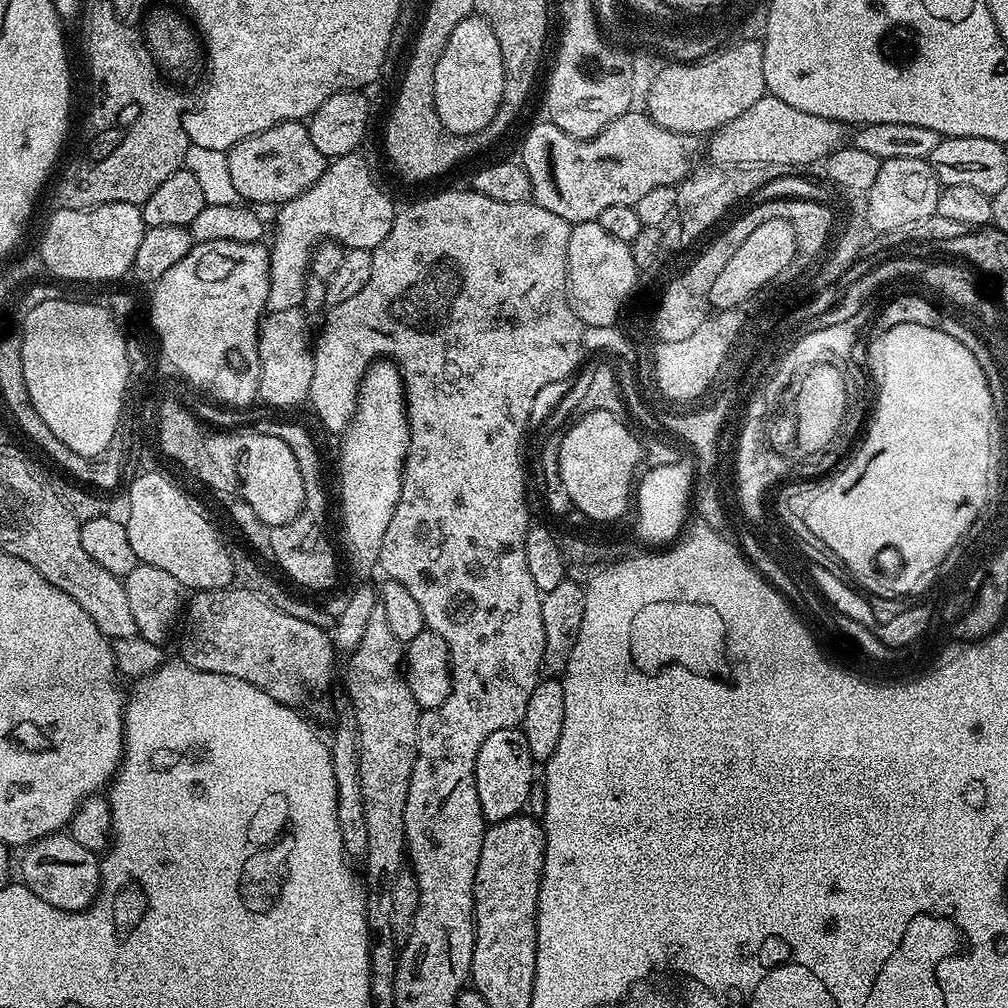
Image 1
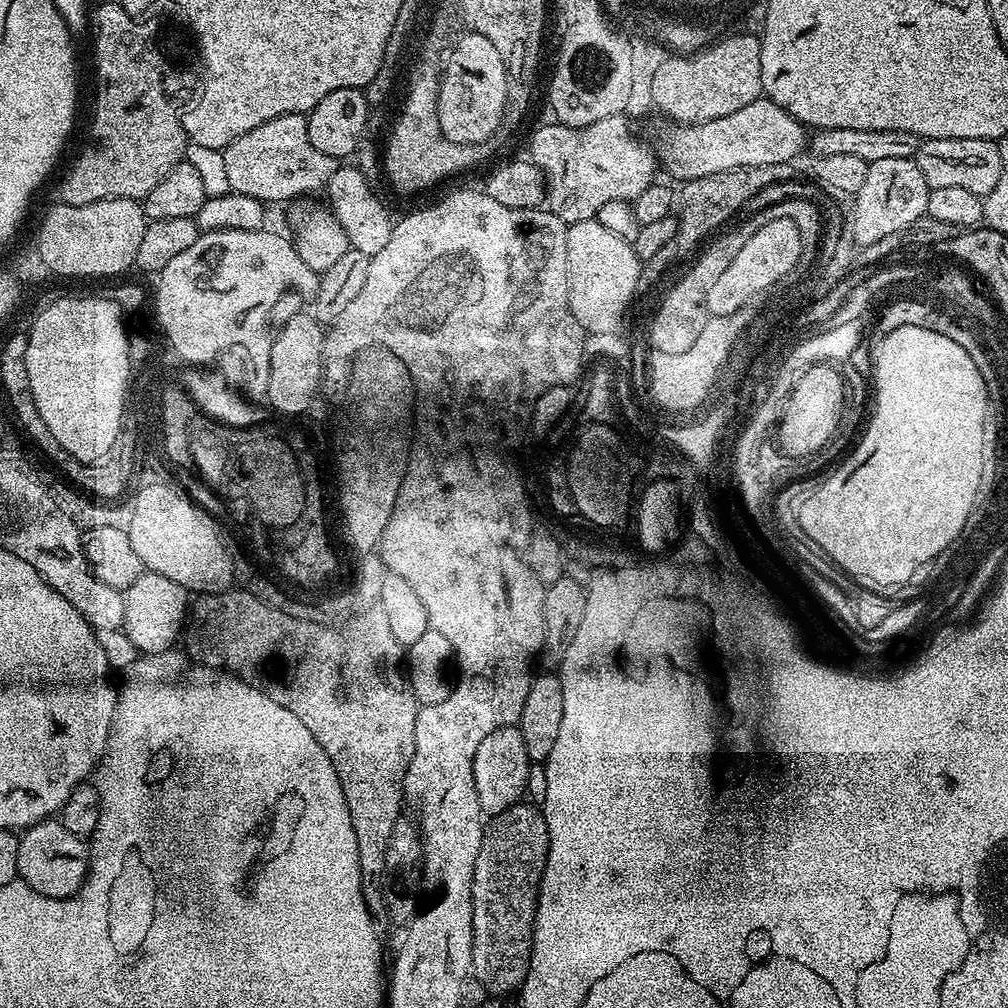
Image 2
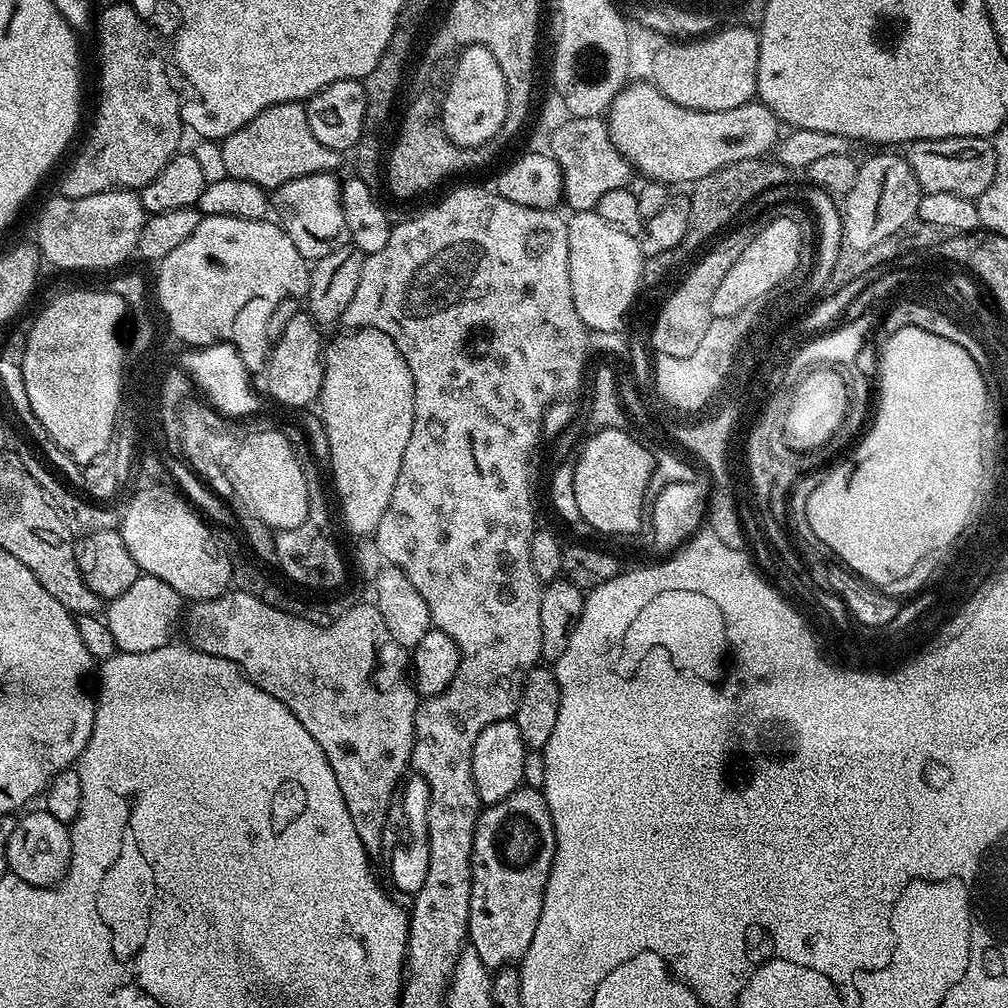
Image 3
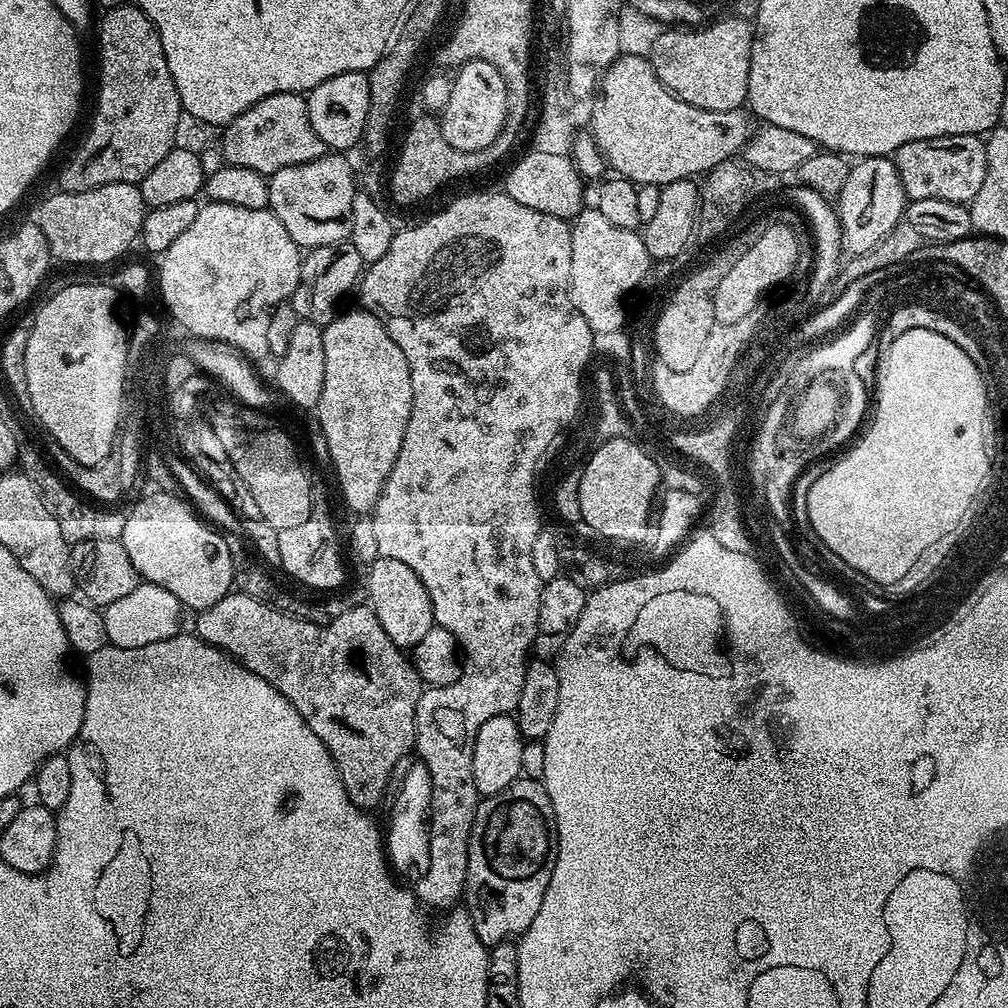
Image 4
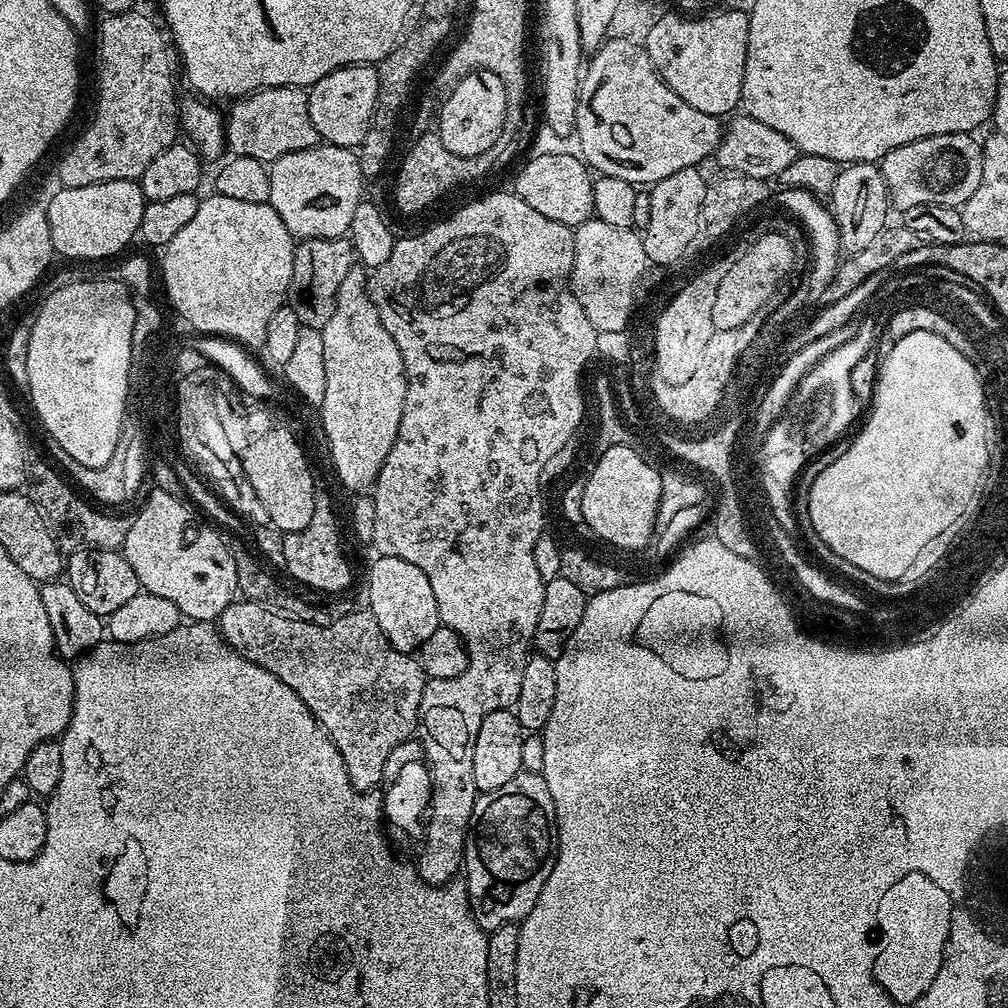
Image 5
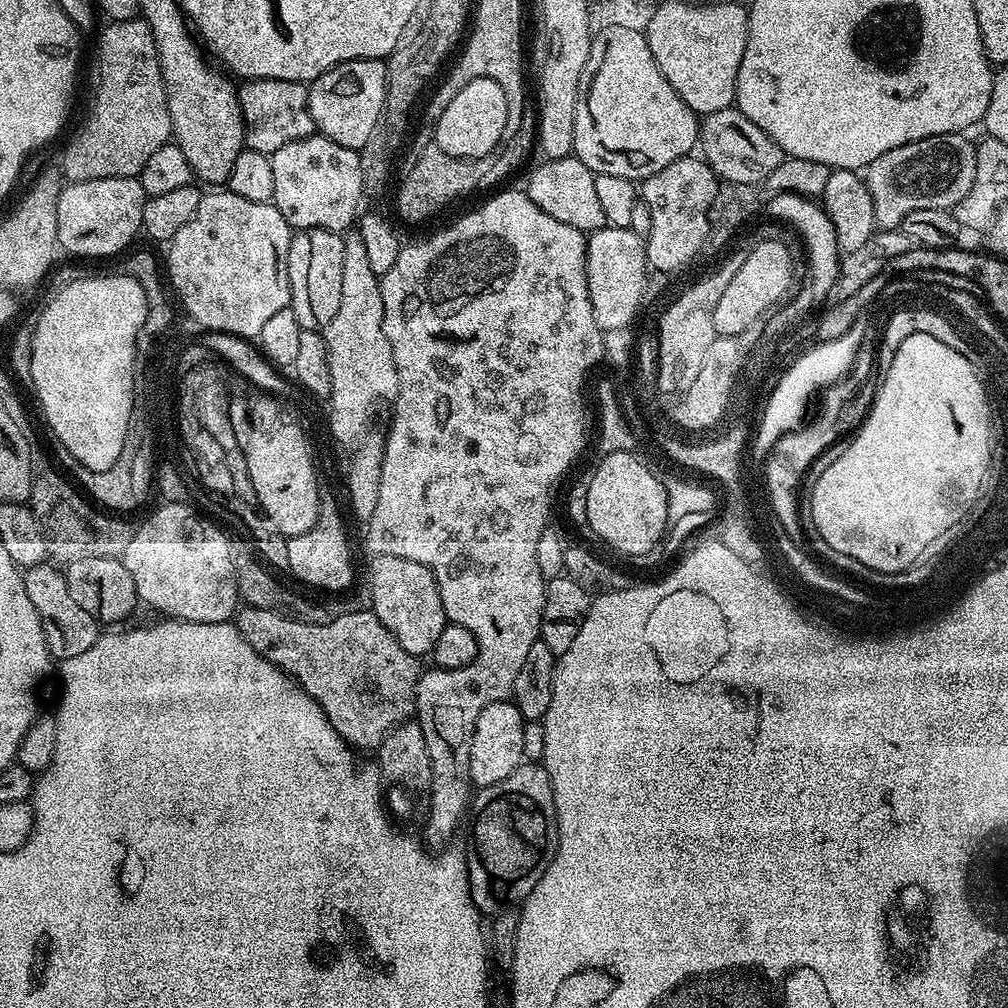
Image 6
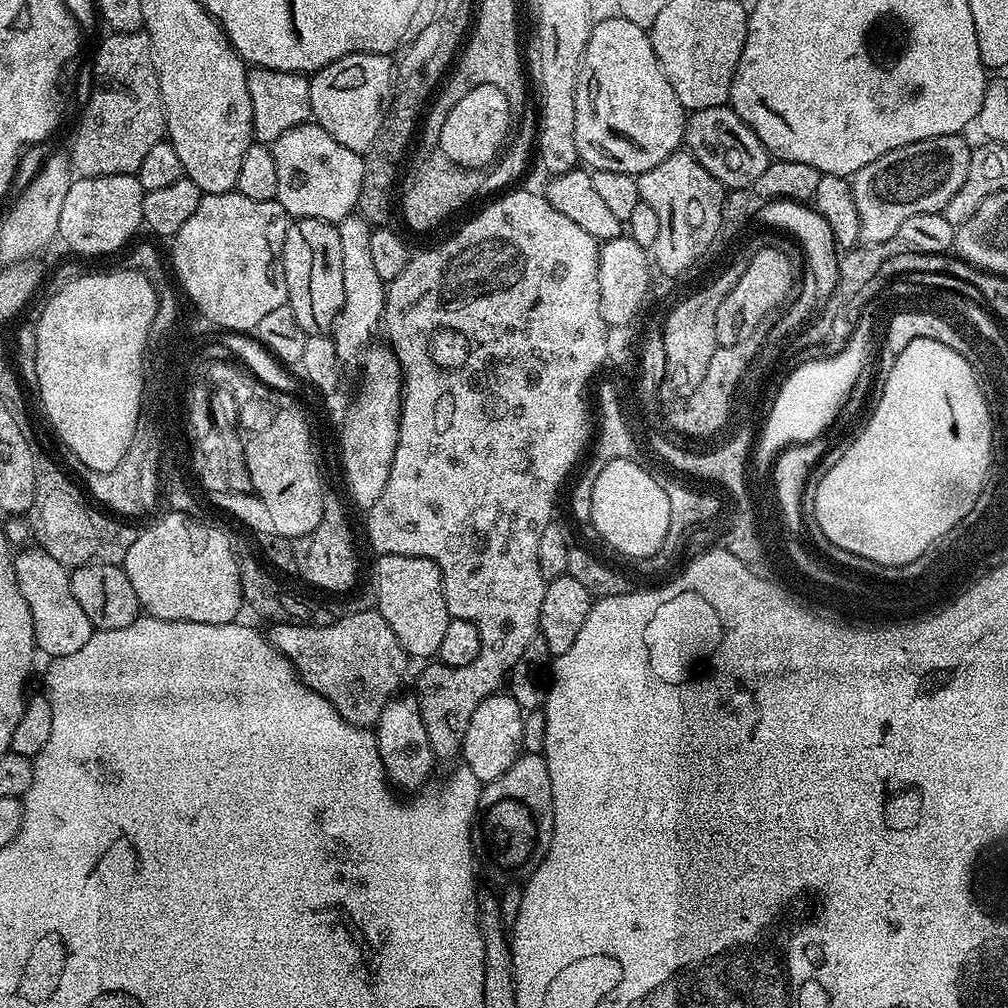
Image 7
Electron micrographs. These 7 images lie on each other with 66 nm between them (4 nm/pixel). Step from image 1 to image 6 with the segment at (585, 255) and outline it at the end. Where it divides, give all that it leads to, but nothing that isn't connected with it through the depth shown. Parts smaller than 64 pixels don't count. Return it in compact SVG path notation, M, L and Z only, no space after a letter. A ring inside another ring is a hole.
M605 226L587 237L586 278L590 306L594 310L594 322L601 332L618 330L628 320L627 315L635 311L642 285L642 274L648 266L645 237L639 236L632 228Z

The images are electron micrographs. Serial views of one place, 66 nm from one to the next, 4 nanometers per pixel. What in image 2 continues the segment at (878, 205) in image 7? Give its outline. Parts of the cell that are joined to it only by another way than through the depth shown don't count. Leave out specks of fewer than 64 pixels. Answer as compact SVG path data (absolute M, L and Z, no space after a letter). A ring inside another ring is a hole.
M942 138L925 139L914 157L922 178L926 178L929 189L938 186L958 186L961 190L970 190L974 194L986 197L998 178L1002 178L1002 154L999 143L982 138Z

